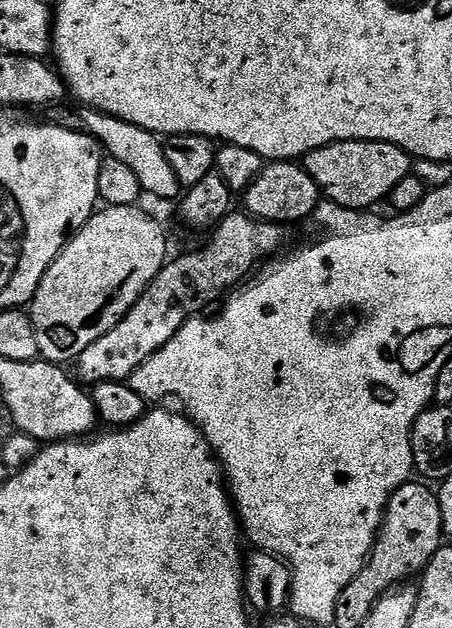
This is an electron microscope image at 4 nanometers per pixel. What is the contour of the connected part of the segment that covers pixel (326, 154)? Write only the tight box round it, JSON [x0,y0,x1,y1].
[304,140,412,210]

